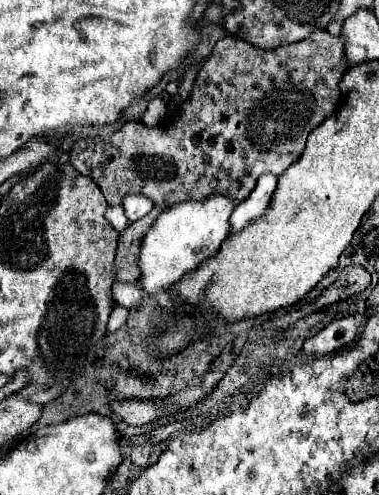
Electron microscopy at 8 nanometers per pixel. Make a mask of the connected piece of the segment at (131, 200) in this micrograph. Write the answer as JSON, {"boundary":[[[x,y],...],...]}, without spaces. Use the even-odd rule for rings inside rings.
{"boundary":[[[130,194],[130,196],[124,198],[122,206],[124,206],[124,210],[126,210],[126,218],[128,218],[130,222],[134,222],[134,220],[146,216],[146,214],[152,210],[154,204],[152,204],[146,196],[142,196],[142,194]]]}

